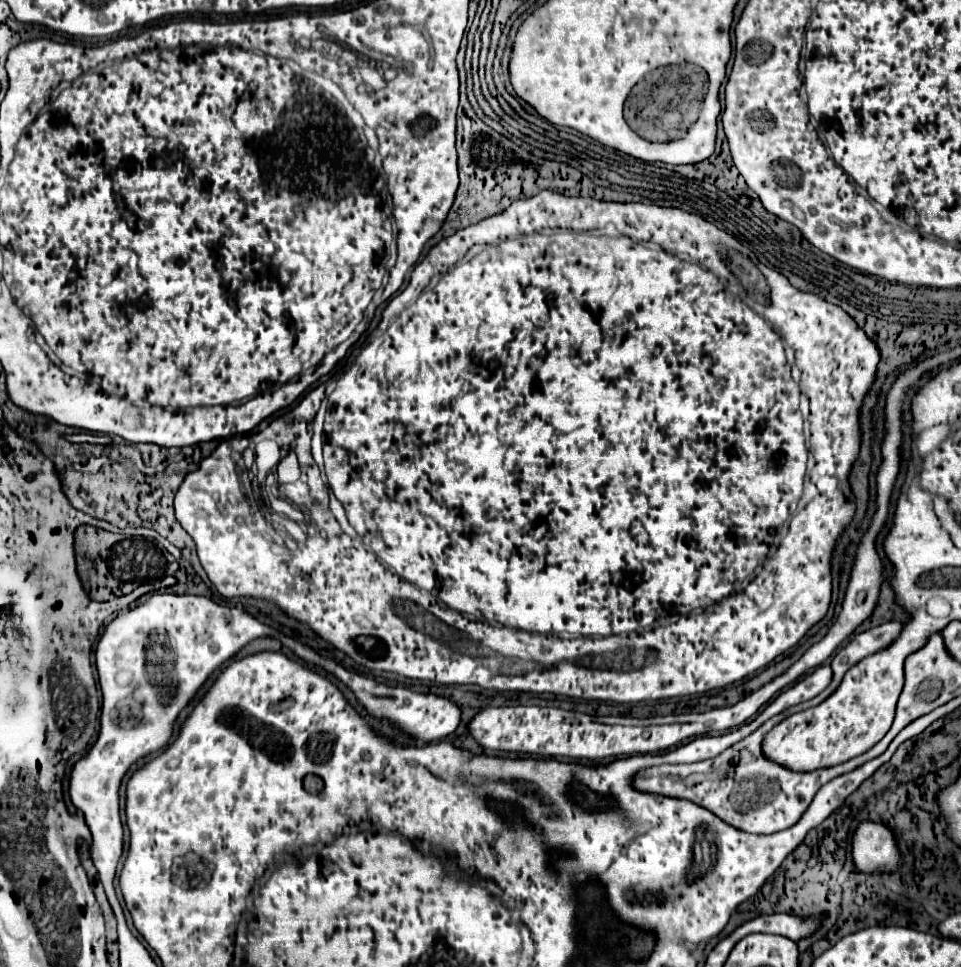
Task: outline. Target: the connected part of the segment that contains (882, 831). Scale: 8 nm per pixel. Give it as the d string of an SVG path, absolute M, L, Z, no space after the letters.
M861 823L853 837L853 861L863 873L889 873L899 867L893 833L881 823Z

